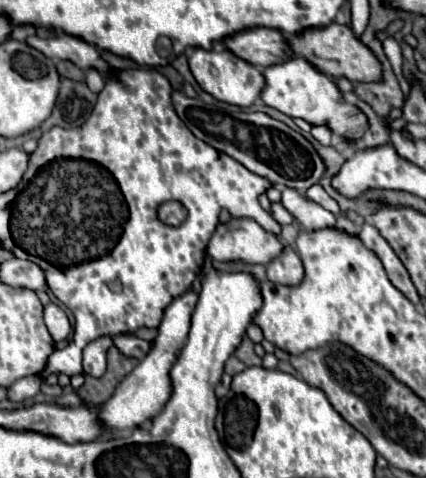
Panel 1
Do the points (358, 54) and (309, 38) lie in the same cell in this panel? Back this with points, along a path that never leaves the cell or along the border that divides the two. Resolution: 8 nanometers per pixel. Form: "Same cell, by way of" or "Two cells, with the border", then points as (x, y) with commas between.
Same cell, by way of (338, 54)

